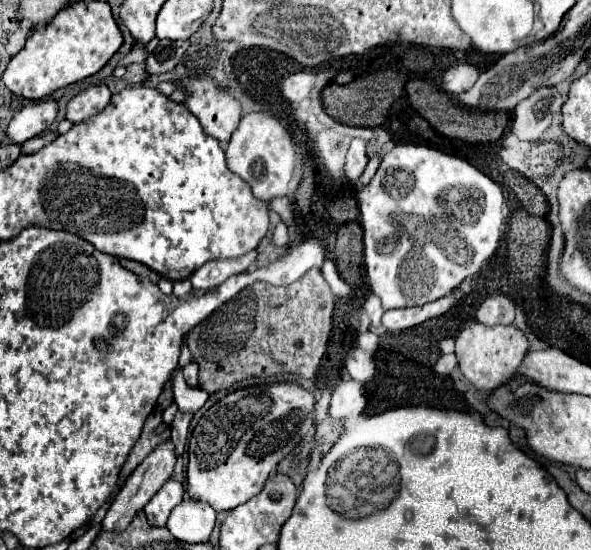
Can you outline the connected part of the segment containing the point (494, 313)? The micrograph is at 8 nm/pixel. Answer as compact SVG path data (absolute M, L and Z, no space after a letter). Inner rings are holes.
M491 295L487 297L479 311L477 321L483 325L511 325L515 319L515 303L507 295Z

